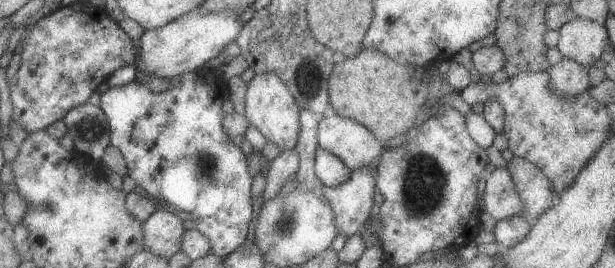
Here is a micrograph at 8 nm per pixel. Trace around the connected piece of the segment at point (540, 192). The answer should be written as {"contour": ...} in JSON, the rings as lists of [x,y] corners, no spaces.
{"contour":[[[513,157],[506,164],[513,187],[519,196],[523,219],[533,219],[559,203],[560,196],[555,193],[549,180],[531,162]]]}

